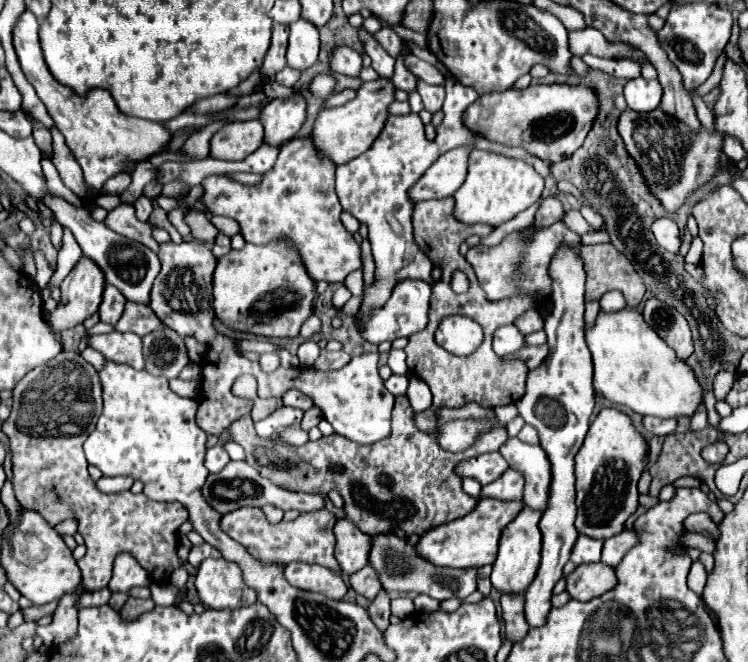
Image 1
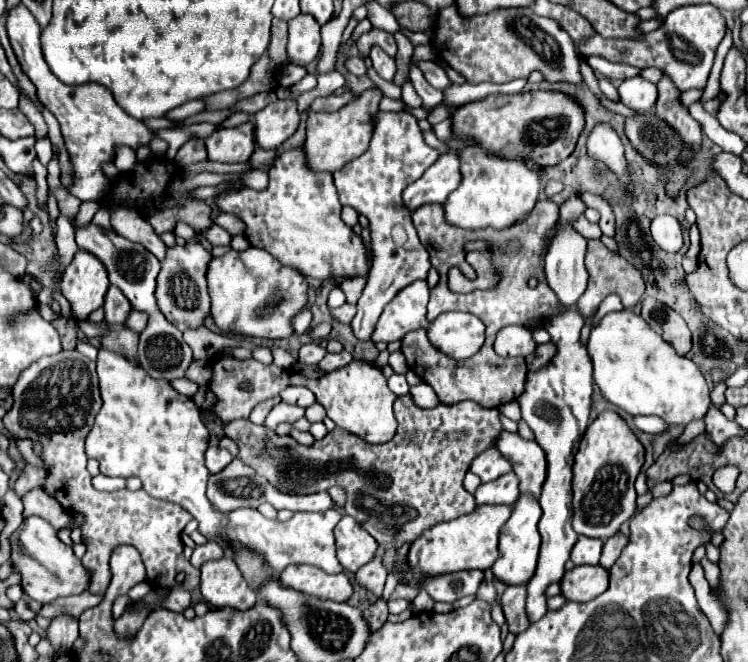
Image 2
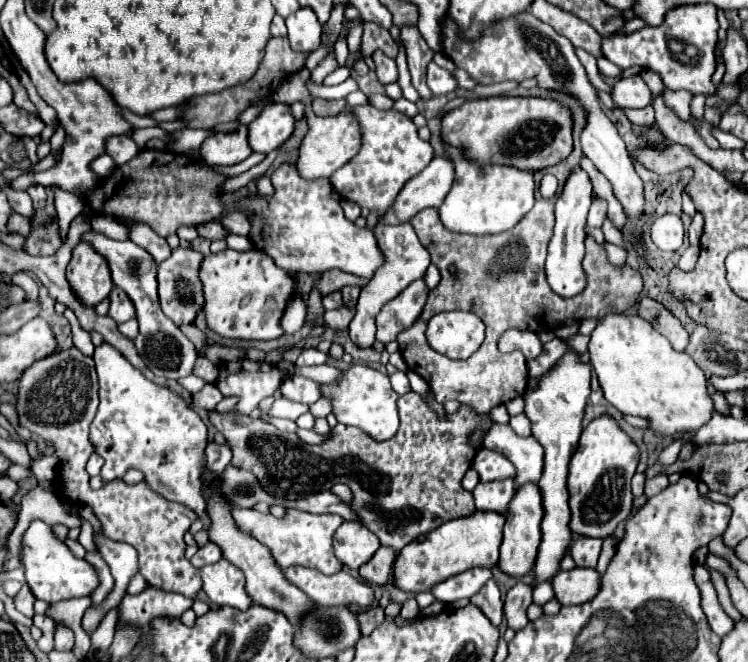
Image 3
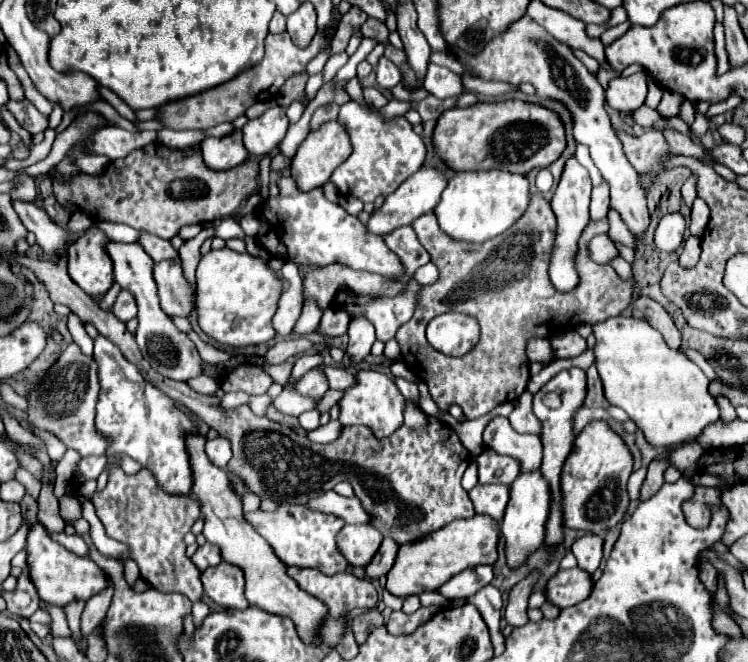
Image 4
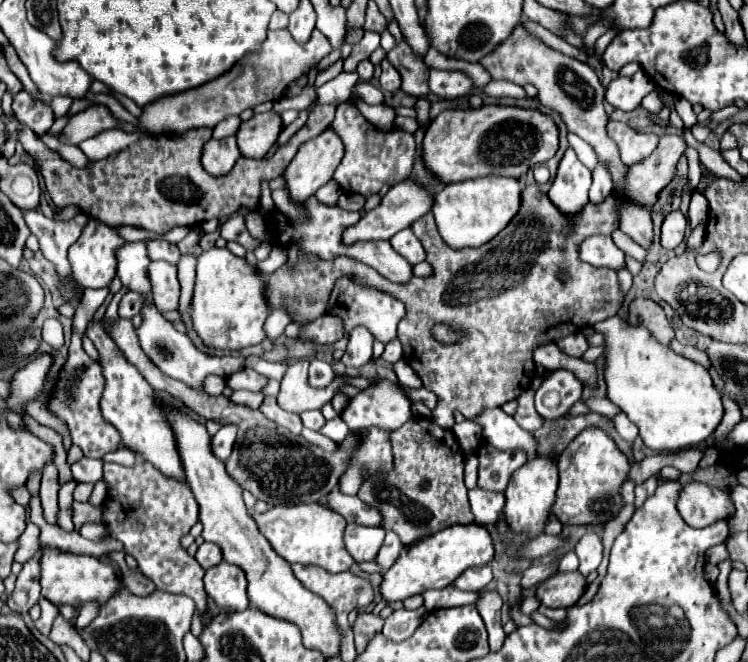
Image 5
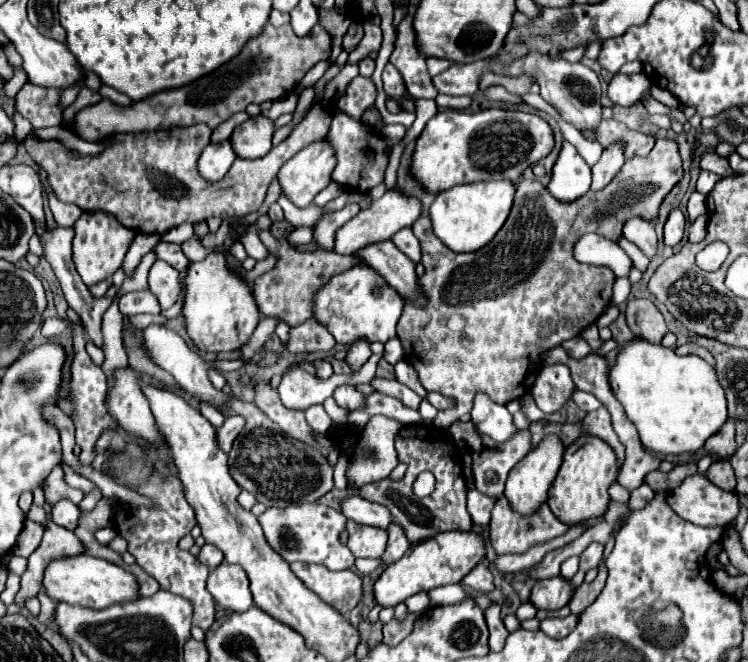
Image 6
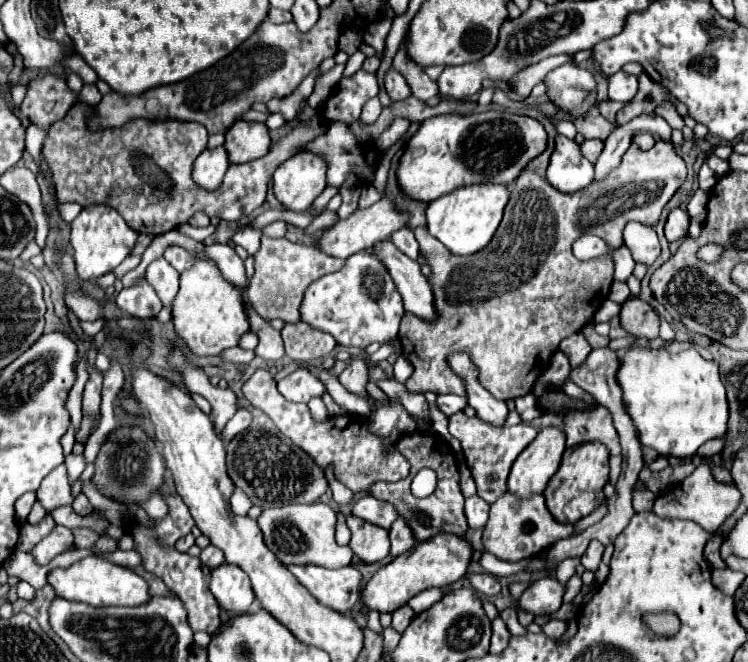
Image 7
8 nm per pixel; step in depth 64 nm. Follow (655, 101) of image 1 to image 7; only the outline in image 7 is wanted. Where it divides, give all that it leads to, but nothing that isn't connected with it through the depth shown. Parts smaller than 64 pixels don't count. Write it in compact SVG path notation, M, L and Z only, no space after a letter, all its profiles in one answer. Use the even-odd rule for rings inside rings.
M616 72L608 78L608 96L610 100L616 100L616 102L630 102L634 98L634 94L638 92L638 78L636 76L630 76L626 72Z

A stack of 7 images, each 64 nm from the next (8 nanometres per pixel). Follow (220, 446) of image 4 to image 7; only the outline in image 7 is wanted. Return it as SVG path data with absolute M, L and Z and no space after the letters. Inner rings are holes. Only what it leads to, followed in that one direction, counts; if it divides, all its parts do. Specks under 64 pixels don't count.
M238 408L238 412L234 414L234 418L232 418L232 420L228 422L228 426L224 428L222 440L230 442L232 436L236 436L236 434L242 432L242 430L246 430L246 428L250 426L250 422L252 422L252 414L250 414L248 410L244 410L244 408Z

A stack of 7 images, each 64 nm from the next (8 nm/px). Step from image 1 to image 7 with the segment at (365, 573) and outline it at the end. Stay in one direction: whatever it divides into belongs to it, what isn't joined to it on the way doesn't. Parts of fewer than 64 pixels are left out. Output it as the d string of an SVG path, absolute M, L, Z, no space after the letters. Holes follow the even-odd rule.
M402 516L390 528L390 542L392 542L392 548L390 548L392 556L400 556L402 552L410 550L416 544L416 536Z

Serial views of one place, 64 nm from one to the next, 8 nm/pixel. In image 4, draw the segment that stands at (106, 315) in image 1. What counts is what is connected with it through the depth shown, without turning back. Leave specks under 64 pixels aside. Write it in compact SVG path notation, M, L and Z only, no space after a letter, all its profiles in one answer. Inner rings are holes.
M122 290L112 306L112 312L118 320L122 322L128 322L132 318L136 318L136 312L138 312L138 306L136 306L136 300L132 298L132 292L128 290Z

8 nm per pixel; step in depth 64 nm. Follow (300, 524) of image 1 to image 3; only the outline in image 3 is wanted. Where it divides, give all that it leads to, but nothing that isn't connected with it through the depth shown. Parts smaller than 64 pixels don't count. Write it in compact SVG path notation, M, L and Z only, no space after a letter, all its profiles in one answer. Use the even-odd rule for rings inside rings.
M236 508L232 514L236 524L240 524L242 530L250 532L270 548L274 560L282 568L306 566L306 568L316 568L324 574L332 574L342 570L344 566L340 560L336 560L332 548L332 536L338 530L338 526L344 522L336 514L310 514L294 508L288 508L282 518L276 518L272 514L262 514L256 510L240 510L240 508Z

